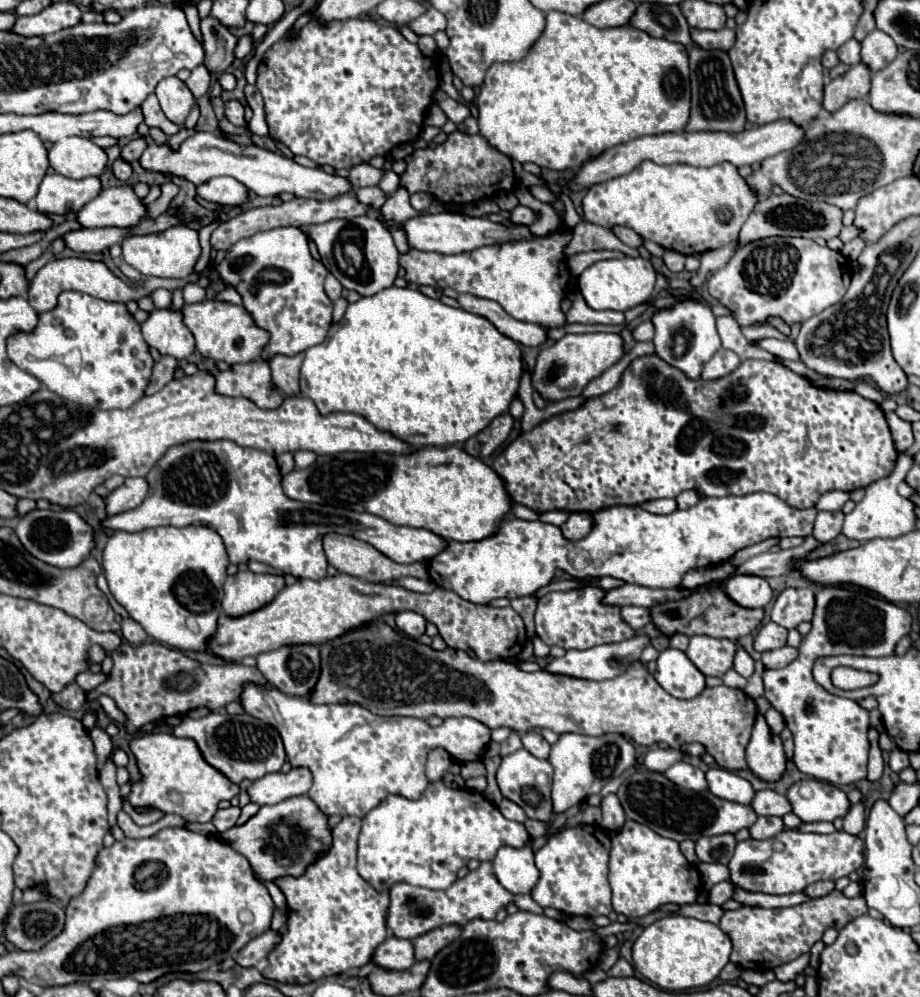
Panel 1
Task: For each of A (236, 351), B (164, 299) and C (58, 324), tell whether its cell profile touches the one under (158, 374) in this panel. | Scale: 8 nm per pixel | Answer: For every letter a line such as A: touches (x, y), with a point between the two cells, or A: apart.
A: apart
B: apart
C: touches (149, 378)

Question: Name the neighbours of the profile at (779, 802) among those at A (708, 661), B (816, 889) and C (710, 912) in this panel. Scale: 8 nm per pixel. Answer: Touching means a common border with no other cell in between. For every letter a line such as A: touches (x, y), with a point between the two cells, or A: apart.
A: apart
B: apart
C: apart

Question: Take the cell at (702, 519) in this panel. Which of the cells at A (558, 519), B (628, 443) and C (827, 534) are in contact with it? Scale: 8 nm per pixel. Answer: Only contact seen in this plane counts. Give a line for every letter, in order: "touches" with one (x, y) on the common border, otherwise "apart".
A: touches (549, 523)
B: touches (759, 492)
C: touches (813, 523)

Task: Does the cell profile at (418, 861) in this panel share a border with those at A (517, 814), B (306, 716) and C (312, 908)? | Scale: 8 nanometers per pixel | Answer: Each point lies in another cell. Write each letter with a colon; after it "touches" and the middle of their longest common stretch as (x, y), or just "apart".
A: touches (507, 817)
B: touches (396, 795)
C: touches (356, 864)

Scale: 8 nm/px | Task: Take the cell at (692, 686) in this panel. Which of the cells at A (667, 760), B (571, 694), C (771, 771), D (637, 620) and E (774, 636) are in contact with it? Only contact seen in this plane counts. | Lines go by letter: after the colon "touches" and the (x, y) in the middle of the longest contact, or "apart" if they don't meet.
A: apart
B: touches (673, 695)
C: apart
D: apart
E: apart

